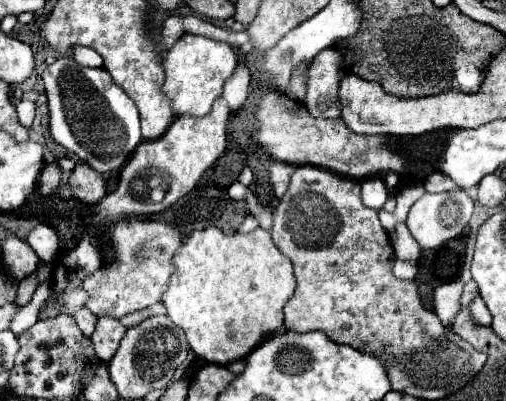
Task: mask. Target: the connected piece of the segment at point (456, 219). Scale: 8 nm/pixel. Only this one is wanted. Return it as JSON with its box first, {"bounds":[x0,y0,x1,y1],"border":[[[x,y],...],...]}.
{"bounds":[406,190,474,248],"border":[[[452,190],[452,192],[440,192],[440,194],[426,192],[410,208],[406,224],[408,224],[410,234],[416,238],[416,242],[422,248],[438,248],[446,240],[452,240],[462,234],[462,230],[468,226],[472,210],[474,210],[474,200],[464,190]]]}

